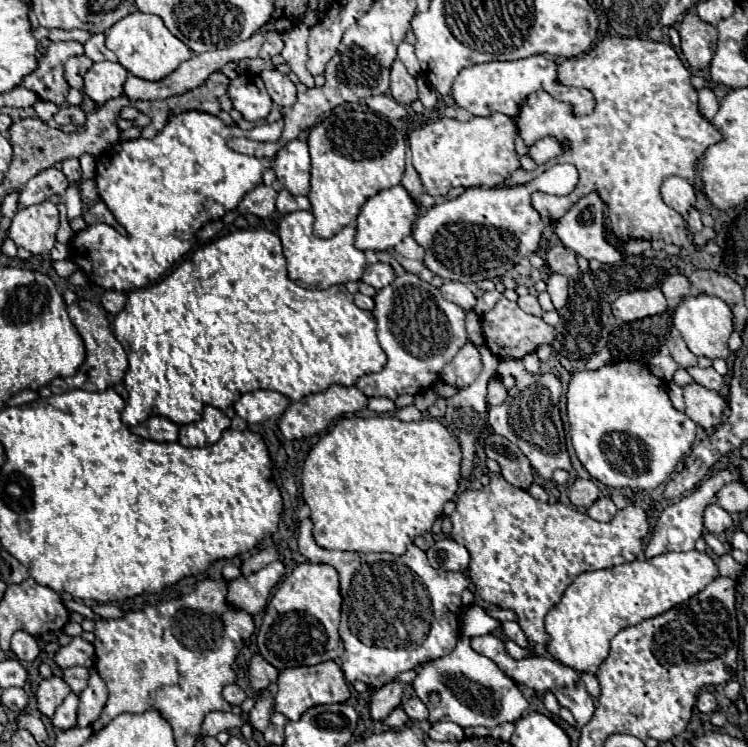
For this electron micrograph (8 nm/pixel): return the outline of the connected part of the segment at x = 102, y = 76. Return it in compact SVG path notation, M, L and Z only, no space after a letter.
M94 62L84 74L84 94L88 94L100 106L122 94L126 76L128 70L118 62Z

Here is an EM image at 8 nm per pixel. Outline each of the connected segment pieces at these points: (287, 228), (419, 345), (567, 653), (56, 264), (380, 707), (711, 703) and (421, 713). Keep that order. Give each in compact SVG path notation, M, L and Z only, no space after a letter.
M312 212L286 214L278 224L278 236L282 240L284 256L288 260L290 280L300 282L300 286L308 284L308 288L330 288L334 284L358 282L366 268L366 254L354 246L356 230L346 226L336 236L322 240L312 234L312 224L314 224Z
M400 274L390 286L374 296L376 308L372 314L378 320L378 340L388 356L386 366L376 374L366 374L358 380L358 388L368 396L386 396L396 400L400 394L420 394L428 390L440 376L442 368L468 342L464 328L466 312L454 302L442 298L440 290L418 276Z
M698 550L666 552L650 560L634 560L608 570L584 572L566 588L560 604L546 616L546 630L550 634L548 650L562 664L578 672L594 674L610 652L610 640L622 628L636 626L646 618L686 602L716 576L718 568L714 560Z
M69 259L53 261L52 265L56 273L62 278L68 278L78 269L78 267Z
M388 682L384 688L378 688L378 690L372 694L372 702L370 702L372 722L382 722L394 708L400 706L402 690L404 690L402 684L398 684L398 682Z
M706 690L700 692L698 702L696 702L696 708L700 712L704 712L704 714L712 714L716 710L716 698L714 698L714 694L712 692L706 692Z
M410 698L404 706L404 712L408 714L408 718L412 718L412 720L426 720L428 718L428 712L426 712L426 706L422 704L422 700L418 700L418 698Z

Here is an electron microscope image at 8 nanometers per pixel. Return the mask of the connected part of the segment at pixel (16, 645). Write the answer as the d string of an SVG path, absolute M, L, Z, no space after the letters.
M16 632L12 636L12 646L10 648L18 656L18 660L24 660L24 662L34 662L36 656L40 654L40 646L38 646L36 638L26 634L26 632Z

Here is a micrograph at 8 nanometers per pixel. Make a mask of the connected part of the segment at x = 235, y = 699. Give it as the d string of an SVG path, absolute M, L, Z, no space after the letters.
M228 684L228 686L224 688L222 696L224 696L230 704L238 704L238 706L246 700L246 692L244 692L240 686L236 686L236 684Z

